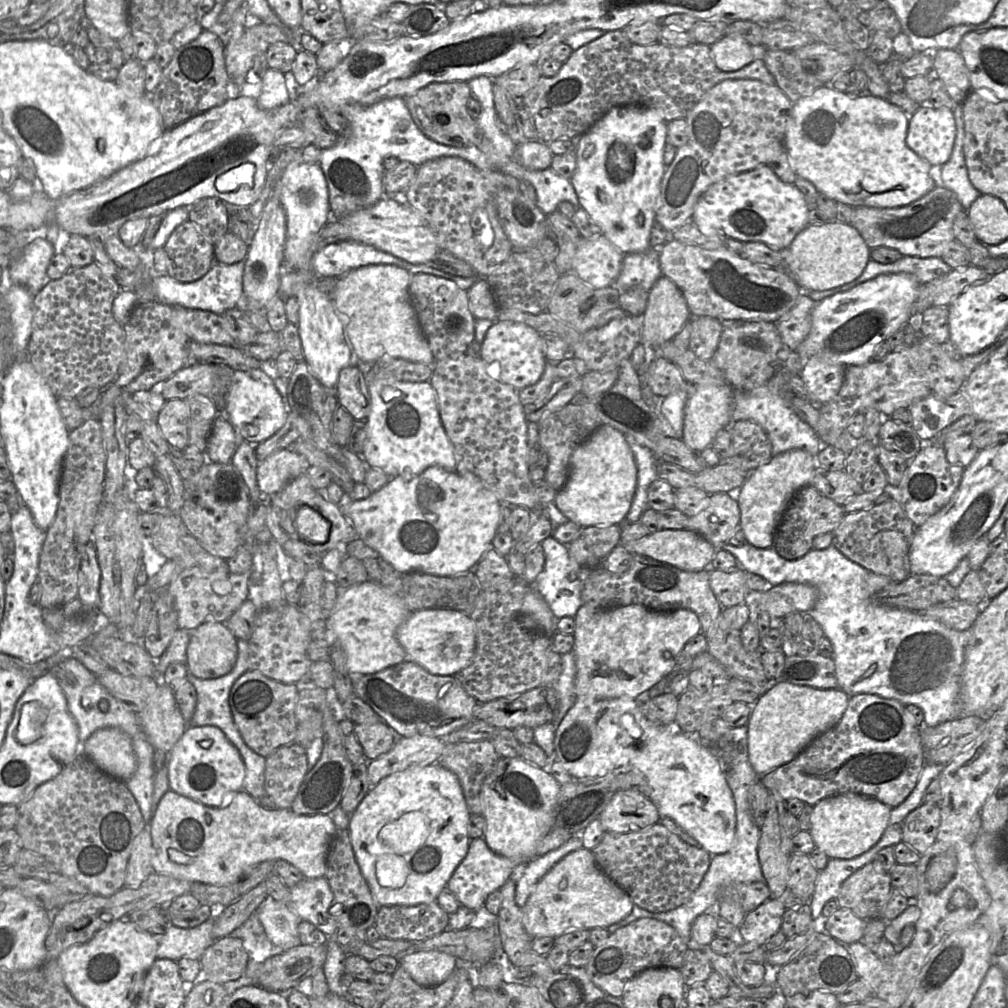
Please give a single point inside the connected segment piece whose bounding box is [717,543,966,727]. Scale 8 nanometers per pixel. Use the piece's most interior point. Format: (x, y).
(894, 653)

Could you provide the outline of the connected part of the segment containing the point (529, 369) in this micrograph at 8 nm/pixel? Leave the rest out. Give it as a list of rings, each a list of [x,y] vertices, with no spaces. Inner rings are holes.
[[[497,321],[487,331],[481,343],[482,359],[491,366],[499,362],[498,369],[490,372],[492,377],[502,383],[520,390],[534,385],[542,376],[548,360],[545,356],[543,335],[532,327],[513,321]]]

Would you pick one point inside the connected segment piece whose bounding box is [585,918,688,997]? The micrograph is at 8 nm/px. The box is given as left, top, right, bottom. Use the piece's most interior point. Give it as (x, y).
(645, 943)

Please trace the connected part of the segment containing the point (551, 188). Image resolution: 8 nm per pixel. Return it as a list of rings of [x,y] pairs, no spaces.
[[[514,154],[508,162],[498,164],[498,171],[531,183],[537,196],[535,205],[546,216],[556,211],[563,201],[570,202],[576,209],[581,207],[570,179],[558,175],[550,167],[544,170],[527,169],[515,159]]]

